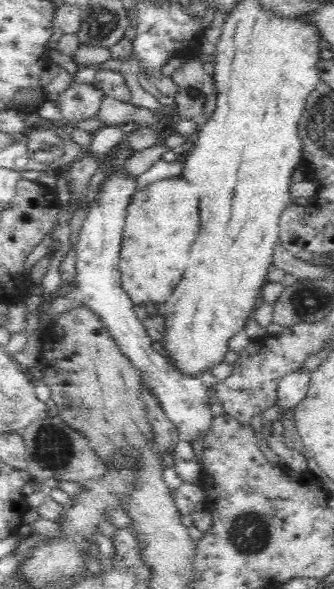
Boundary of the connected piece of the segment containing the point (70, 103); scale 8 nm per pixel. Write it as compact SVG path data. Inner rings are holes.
M75 81L60 93L56 101L63 119L75 125L95 118L104 96L104 92L96 84Z

